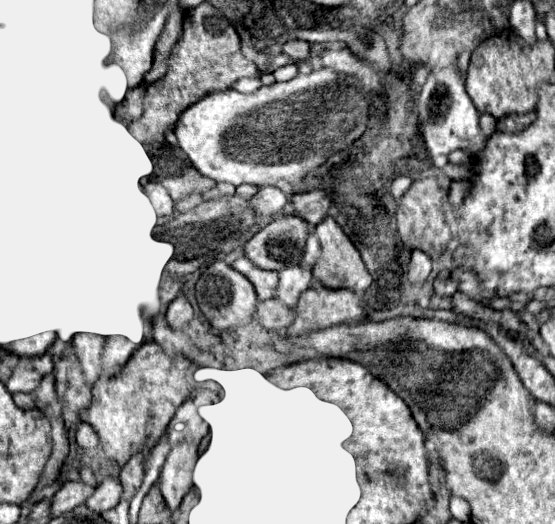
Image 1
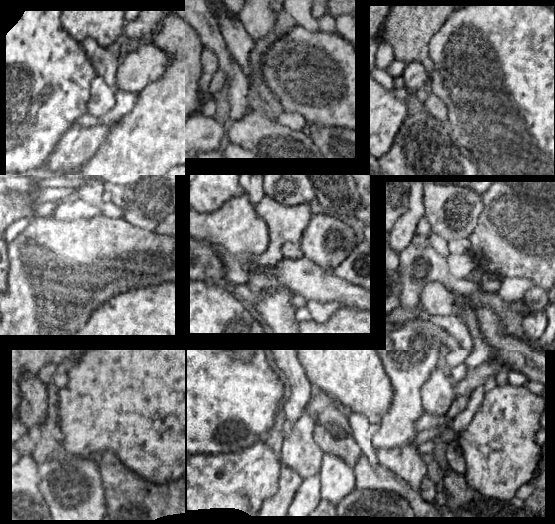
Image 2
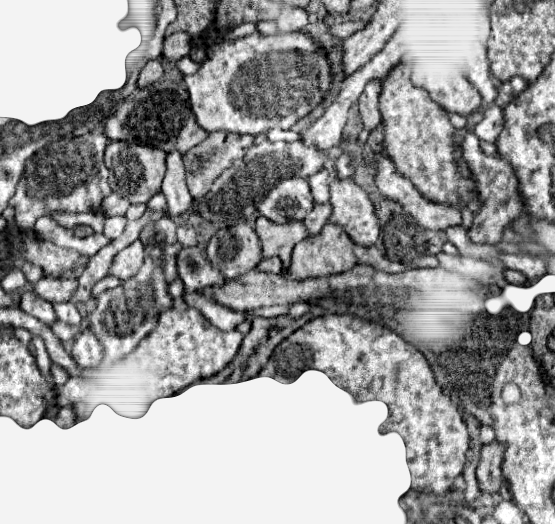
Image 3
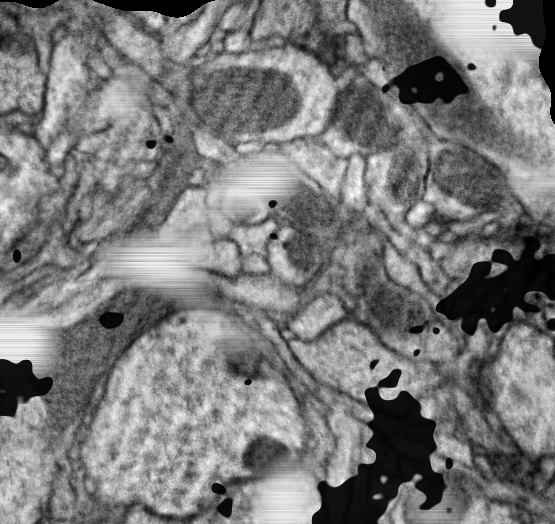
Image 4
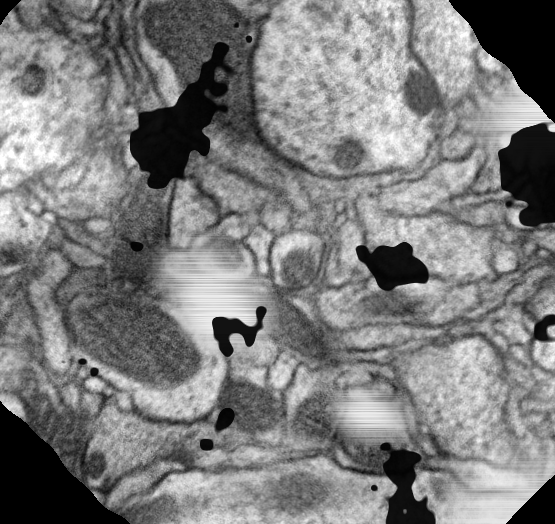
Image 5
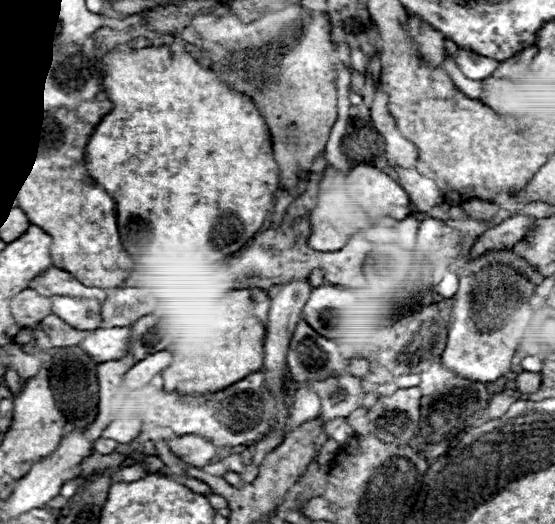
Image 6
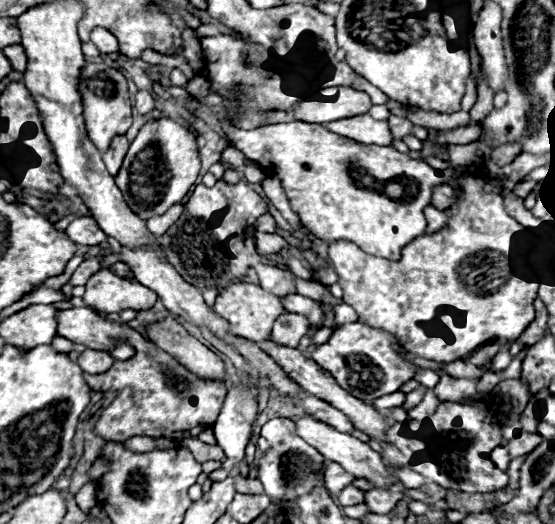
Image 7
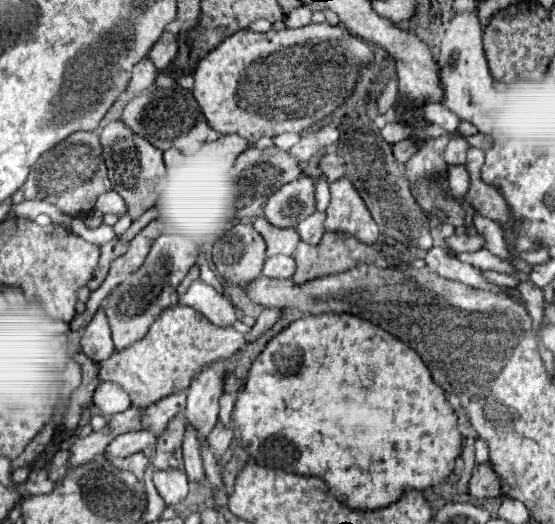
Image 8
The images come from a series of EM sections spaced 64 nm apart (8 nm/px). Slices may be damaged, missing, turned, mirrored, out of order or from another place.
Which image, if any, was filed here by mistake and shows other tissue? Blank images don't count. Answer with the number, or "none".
7

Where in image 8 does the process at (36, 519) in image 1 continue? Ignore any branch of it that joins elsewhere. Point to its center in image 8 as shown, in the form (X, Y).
(57, 470)

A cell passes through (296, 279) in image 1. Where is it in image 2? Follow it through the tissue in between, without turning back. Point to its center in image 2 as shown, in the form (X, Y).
(252, 184)

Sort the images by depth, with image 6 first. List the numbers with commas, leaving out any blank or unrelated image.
6, 2, 3, 4, 8, 5, 1

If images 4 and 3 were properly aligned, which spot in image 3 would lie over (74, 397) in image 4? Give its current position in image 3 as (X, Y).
(465, 379)

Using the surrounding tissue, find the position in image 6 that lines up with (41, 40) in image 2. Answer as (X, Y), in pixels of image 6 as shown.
(529, 2)

